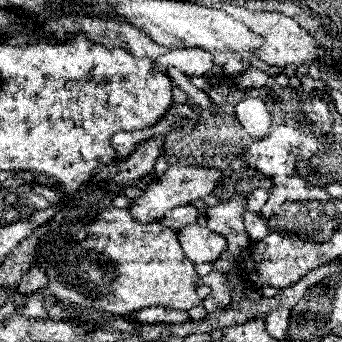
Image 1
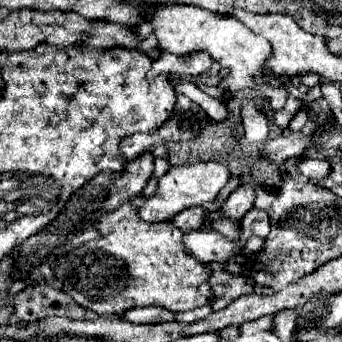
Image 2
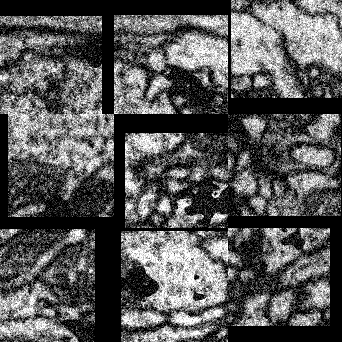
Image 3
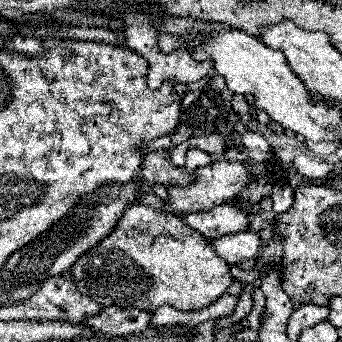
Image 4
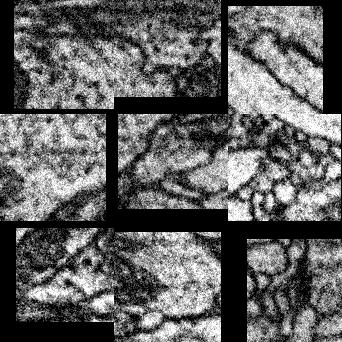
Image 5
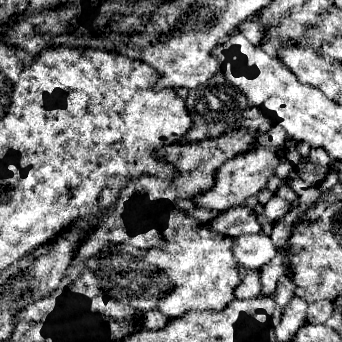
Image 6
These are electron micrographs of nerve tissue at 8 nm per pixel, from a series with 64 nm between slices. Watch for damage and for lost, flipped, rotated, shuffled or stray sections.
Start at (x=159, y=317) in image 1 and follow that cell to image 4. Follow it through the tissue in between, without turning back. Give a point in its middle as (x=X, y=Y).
(x=112, y=323)

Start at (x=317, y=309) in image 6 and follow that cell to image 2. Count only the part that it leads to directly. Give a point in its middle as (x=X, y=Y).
(x=284, y=322)

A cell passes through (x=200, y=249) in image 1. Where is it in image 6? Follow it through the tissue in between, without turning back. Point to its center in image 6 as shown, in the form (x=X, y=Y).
(x=253, y=251)

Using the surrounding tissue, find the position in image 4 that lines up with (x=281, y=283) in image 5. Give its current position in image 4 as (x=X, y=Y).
(x=263, y=272)

